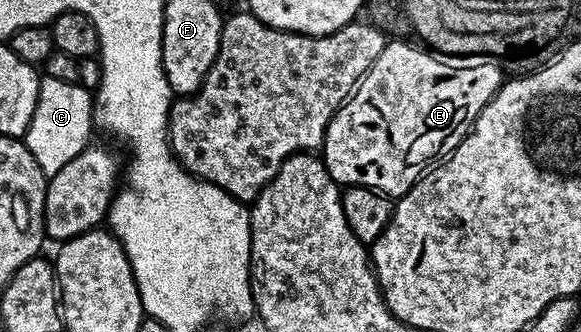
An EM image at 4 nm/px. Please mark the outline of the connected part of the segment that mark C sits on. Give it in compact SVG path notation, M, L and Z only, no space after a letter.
M42 77L38 88L38 103L35 104L34 116L31 117L23 141L25 147L35 156L39 168L47 176L52 176L63 168L63 164L71 164L79 152L90 145L89 133L94 133L93 100L91 90L81 82L68 82Z

